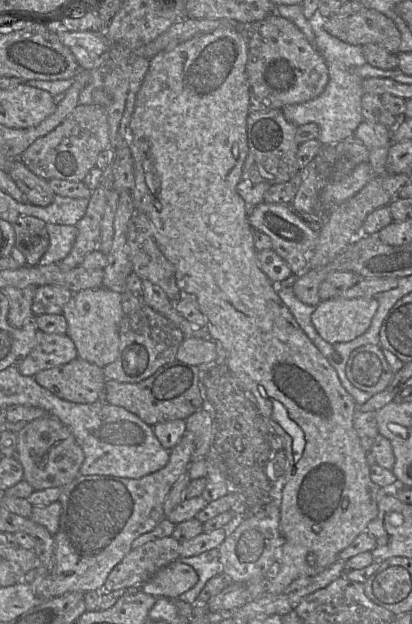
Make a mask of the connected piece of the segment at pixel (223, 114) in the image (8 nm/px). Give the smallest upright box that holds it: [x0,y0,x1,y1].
[128,27,383,595]

